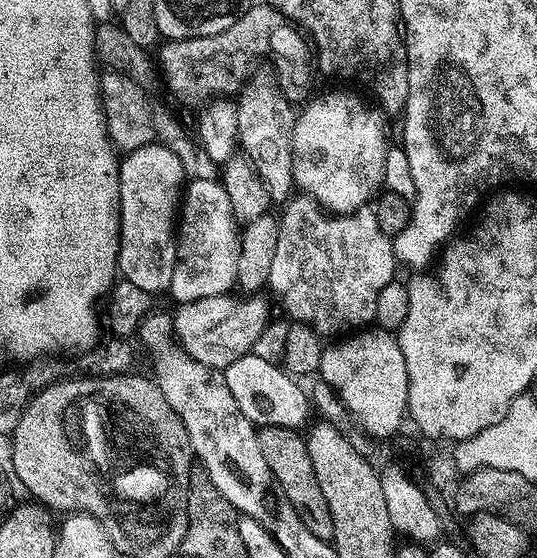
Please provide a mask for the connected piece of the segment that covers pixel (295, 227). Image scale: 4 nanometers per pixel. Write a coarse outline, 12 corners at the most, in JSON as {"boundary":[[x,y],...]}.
{"boundary":[[286,201],[268,287],[321,336],[399,270],[375,210]]}

